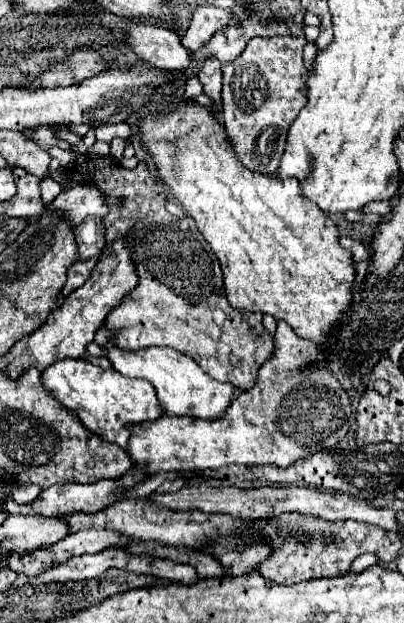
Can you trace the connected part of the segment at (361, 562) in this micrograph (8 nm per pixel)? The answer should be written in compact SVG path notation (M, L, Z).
M363 554L363 556L355 558L355 562L351 564L351 572L361 572L361 570L365 570L365 568L377 564L377 562L379 562L379 560L375 558L375 554Z

